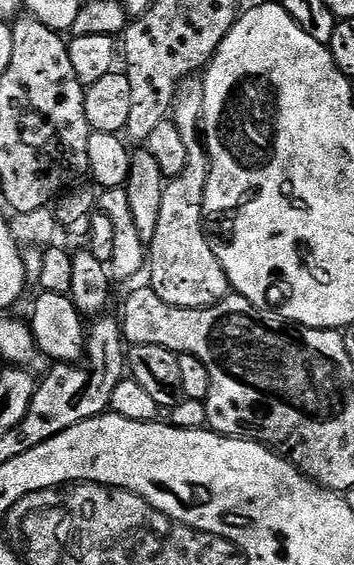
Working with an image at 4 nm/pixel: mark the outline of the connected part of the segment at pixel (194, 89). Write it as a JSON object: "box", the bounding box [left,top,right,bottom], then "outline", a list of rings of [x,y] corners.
{"box":[148,78,232,308],"outline":[[[187,78],[178,86],[172,105],[172,119],[183,136],[188,161],[182,173],[165,181],[160,198],[160,218],[156,221],[155,233],[148,241],[148,287],[156,294],[156,298],[168,306],[181,308],[207,308],[232,292],[228,274],[224,274],[212,246],[206,240],[206,231],[202,225],[208,152],[200,131],[201,114],[202,81]]]}

